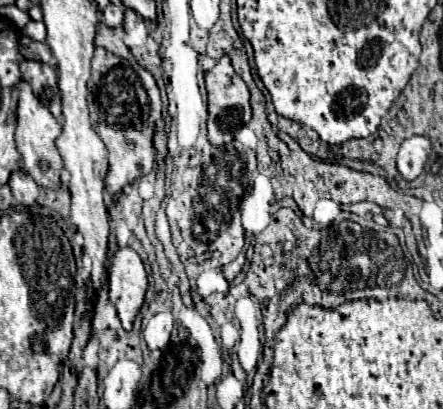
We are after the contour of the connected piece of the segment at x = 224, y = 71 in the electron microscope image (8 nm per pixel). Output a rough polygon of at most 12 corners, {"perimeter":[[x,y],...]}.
{"perimeter":[[222,56],[206,72],[208,142],[228,146],[250,120],[250,92]]}

